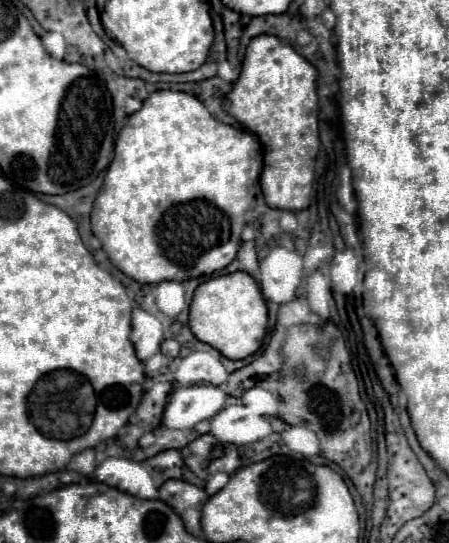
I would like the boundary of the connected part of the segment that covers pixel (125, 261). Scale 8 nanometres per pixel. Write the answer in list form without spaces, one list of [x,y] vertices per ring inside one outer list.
[[[154,91],[144,101],[142,109],[128,117],[128,123],[118,133],[116,147],[114,147],[114,159],[112,159],[108,171],[106,171],[104,185],[98,191],[98,197],[94,201],[94,209],[92,209],[92,215],[90,215],[92,233],[102,241],[102,249],[106,251],[108,259],[124,275],[132,277],[138,283],[160,283],[160,281],[168,281],[168,279],[186,281],[186,279],[192,279],[192,277],[210,275],[214,271],[220,271],[220,269],[224,269],[226,265],[232,263],[232,259],[236,257],[238,247],[242,243],[240,233],[242,233],[242,227],[246,223],[246,211],[250,209],[263,167],[263,155],[261,153],[260,143],[252,133],[248,133],[246,129],[236,129],[232,125],[224,125],[224,123],[216,121],[208,113],[208,109],[202,105],[202,101],[198,101],[194,95],[188,95],[188,93],[182,93],[182,91]]]

